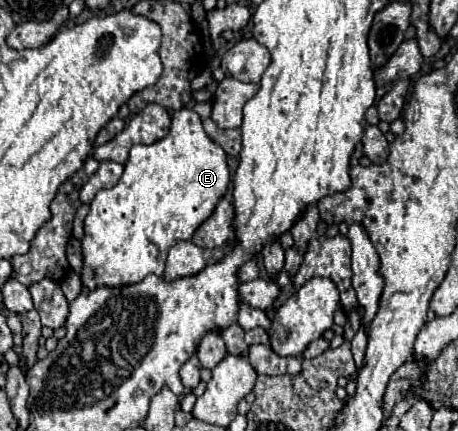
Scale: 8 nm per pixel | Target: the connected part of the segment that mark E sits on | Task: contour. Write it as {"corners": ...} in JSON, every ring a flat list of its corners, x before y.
{"corners":[[192,108,174,112,168,134,148,146,132,146,130,158,124,164,124,174,114,188,100,190,90,204,90,212,84,220,84,268,80,272,82,286,96,288,98,284,122,286,140,282,146,274,164,274,166,254,178,240,190,240,194,230,210,218,218,200,226,194,230,184,228,156,220,144,206,136,200,116]]}

